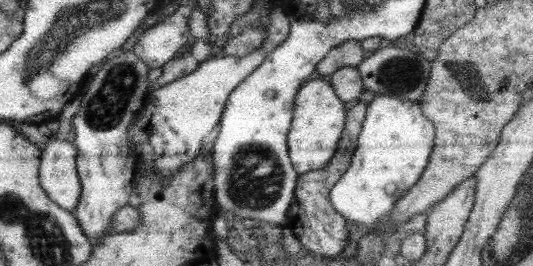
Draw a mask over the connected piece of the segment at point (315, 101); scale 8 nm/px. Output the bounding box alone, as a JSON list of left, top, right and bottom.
[287,78,346,174]

